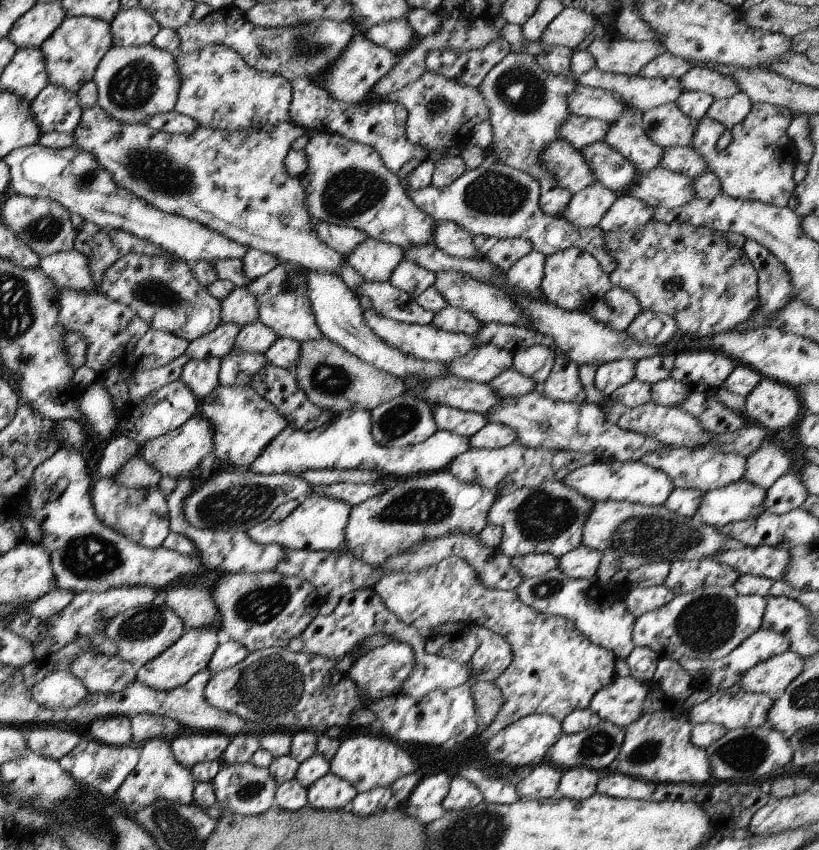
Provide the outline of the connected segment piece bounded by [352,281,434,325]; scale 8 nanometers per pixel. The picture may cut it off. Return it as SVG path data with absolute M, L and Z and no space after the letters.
M389 281L385 282L361 282L361 286L353 293L359 296L366 296L370 300L370 306L375 314L384 316L407 324L429 324L432 322L434 312L423 310L403 290L391 286Z

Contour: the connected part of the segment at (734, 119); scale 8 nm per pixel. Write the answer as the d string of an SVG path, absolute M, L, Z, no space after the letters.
M737 92L729 98L713 99L705 115L730 129L747 116L750 106L749 97L743 92Z

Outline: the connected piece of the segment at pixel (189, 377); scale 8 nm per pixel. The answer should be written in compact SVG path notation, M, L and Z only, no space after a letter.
M203 358L203 360L187 360L183 364L180 379L193 394L201 400L218 385L220 359Z

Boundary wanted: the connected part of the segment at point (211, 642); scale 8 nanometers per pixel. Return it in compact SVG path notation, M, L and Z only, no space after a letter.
M203 626L203 628L191 628L184 632L171 646L167 647L159 656L149 662L142 664L136 671L135 682L167 692L175 687L183 686L196 672L204 671L215 648L217 648L217 631L215 626Z

